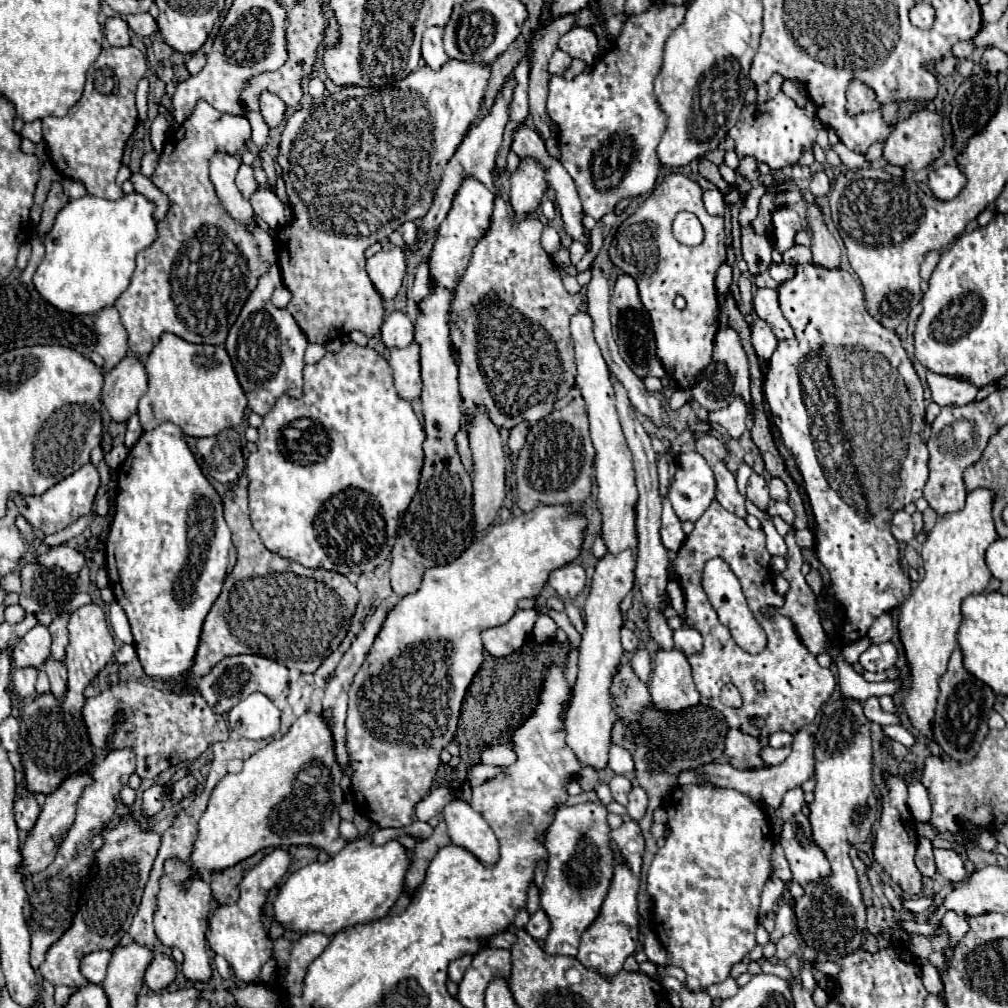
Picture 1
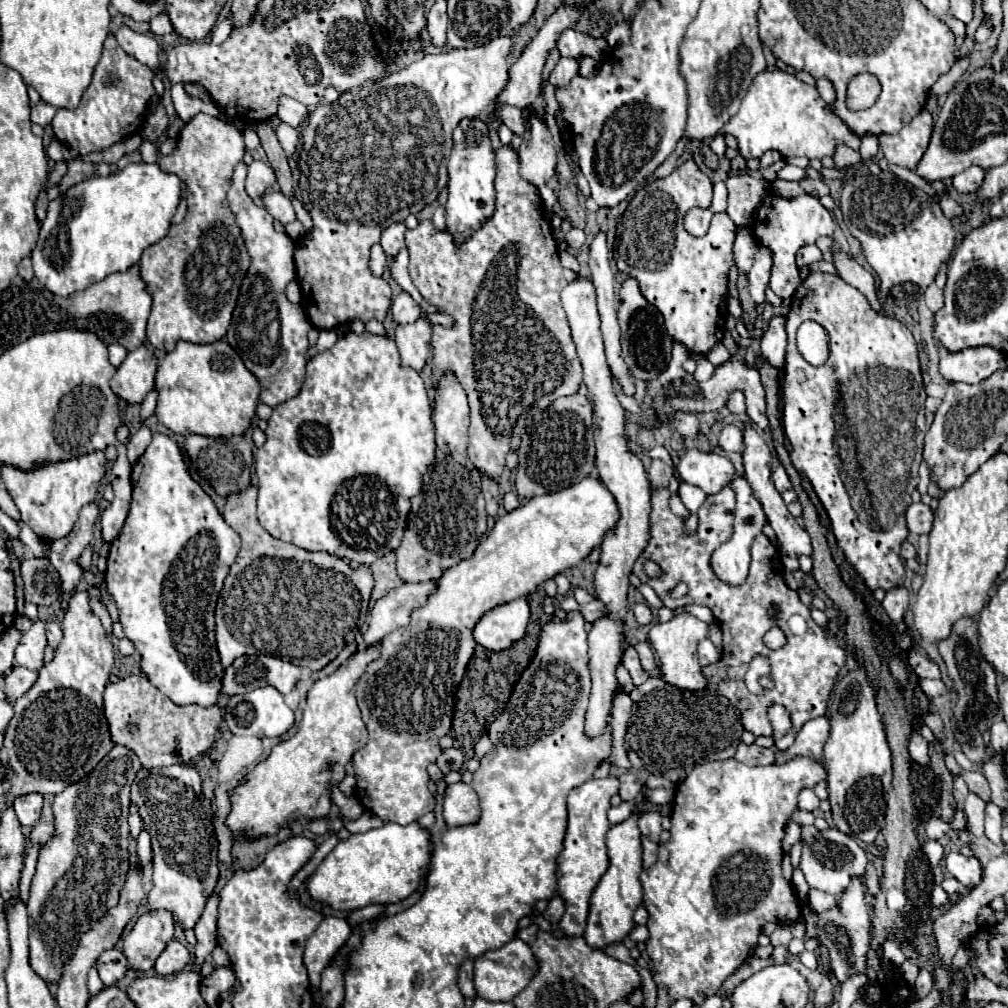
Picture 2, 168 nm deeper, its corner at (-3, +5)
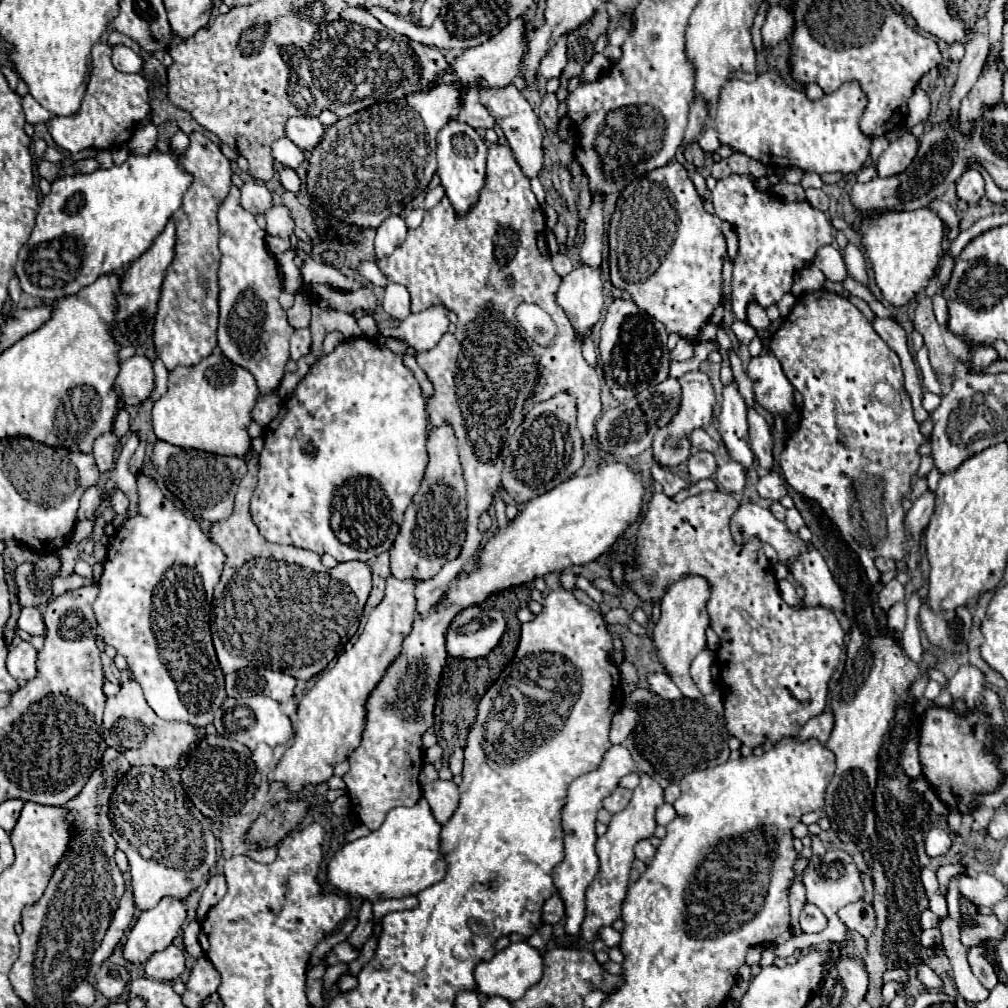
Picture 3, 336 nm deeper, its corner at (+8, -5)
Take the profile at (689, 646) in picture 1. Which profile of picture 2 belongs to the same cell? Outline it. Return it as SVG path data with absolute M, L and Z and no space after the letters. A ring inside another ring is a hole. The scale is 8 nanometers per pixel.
M704 638L704 640L698 642L698 656L700 656L700 664L702 664L702 666L708 666L708 664L716 662L720 654L718 654L716 646L714 646L708 638Z

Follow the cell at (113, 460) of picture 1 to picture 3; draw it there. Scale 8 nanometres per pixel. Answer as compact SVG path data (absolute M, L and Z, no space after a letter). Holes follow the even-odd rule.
M107 432L103 436L99 436L93 444L93 456L97 462L99 472L109 472L115 466L115 452L119 448L119 438L115 436L115 432Z

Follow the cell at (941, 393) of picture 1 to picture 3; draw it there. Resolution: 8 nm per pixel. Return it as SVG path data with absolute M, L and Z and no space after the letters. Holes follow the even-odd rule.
M979 346L979 348L971 350L969 356L971 356L975 368L983 368L983 366L989 366L991 362L997 362L999 360L997 350L991 348L991 346Z

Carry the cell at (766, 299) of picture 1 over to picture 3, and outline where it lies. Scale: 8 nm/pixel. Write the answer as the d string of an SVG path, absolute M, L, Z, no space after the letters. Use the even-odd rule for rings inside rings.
M731 174L719 180L715 190L711 190L709 200L715 206L715 214L721 220L731 222L739 236L739 250L735 256L732 274L731 307L741 322L747 320L747 307L750 302L757 302L763 308L777 304L791 290L795 272L803 266L809 266L815 258L815 252L833 242L833 226L825 212L815 210L807 200L787 202L771 192L761 192L755 188L755 178L749 174Z

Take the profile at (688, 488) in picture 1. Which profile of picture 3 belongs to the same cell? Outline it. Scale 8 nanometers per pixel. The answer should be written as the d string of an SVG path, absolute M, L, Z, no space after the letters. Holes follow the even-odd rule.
M729 460L721 468L717 468L715 482L725 492L741 492L745 488L745 484L747 484L747 472L745 472L745 468L739 462Z

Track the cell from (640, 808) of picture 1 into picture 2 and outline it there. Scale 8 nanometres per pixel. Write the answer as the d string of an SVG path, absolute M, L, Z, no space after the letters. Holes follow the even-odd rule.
M644 812L642 816L638 816L638 826L640 826L640 832L644 836L648 836L650 840L658 842L658 836L662 832L662 826L660 826L660 818L658 814L652 814L652 812Z

